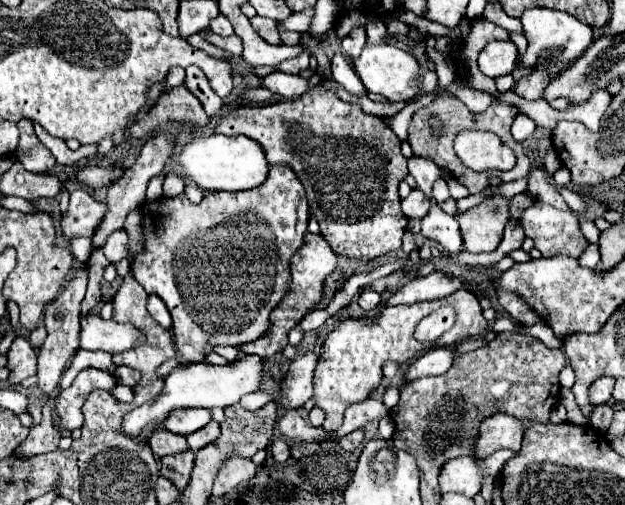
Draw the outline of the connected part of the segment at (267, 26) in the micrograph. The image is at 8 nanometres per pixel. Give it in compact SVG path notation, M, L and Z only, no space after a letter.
M255 16L253 22L251 22L251 26L253 26L255 32L257 32L263 40L267 40L269 44L281 44L281 38L279 38L279 32L277 32L275 20L263 18L263 16Z

